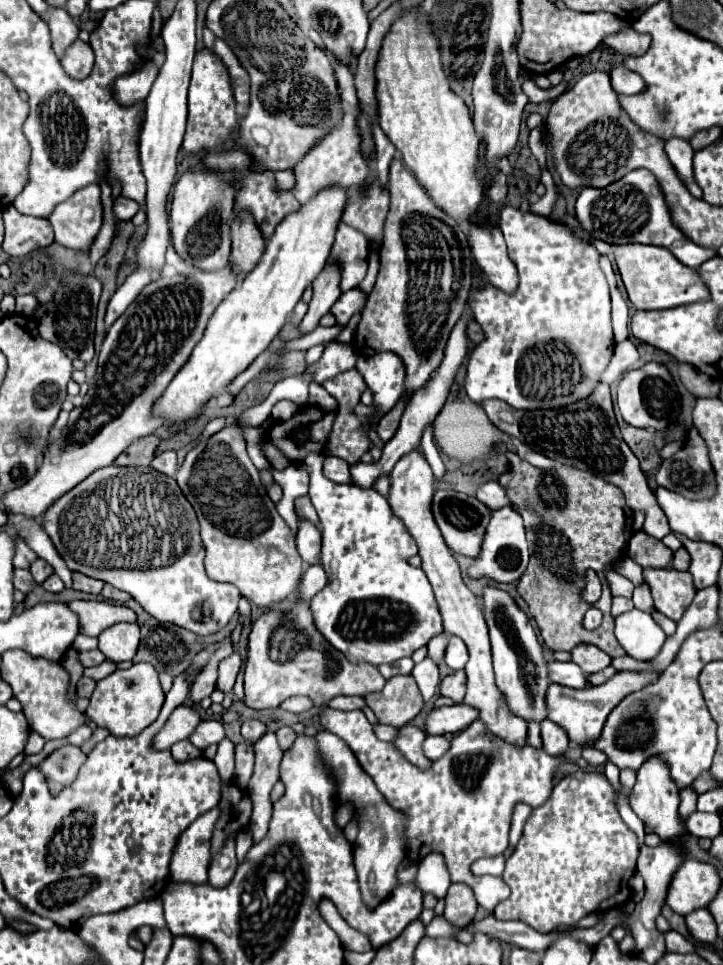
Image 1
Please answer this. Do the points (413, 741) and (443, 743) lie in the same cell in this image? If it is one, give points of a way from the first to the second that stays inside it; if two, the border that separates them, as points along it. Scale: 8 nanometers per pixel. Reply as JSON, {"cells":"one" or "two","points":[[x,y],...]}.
{"cells":"two","points":[[428,735],[428,738],[424,741],[423,744],[423,752],[428,757],[430,757],[432,761],[434,761]]}

